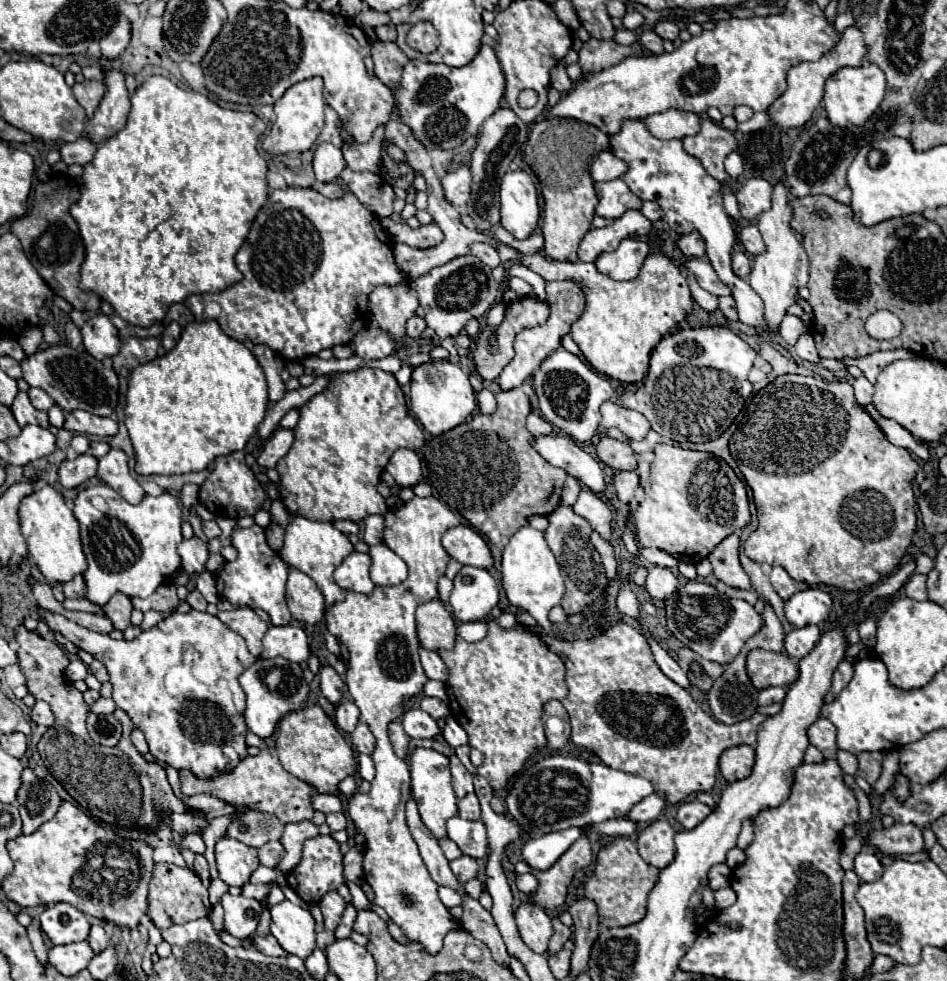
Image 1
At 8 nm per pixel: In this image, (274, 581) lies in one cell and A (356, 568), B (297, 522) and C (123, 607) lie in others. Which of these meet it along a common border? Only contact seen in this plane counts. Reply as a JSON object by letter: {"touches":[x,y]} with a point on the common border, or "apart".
{"A":"apart","B":{"touches":[282,559]},"C":"apart"}

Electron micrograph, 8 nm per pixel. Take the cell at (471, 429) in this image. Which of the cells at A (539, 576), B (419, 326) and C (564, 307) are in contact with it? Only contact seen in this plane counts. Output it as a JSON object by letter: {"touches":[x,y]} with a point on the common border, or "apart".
{"A":{"touches":[512,535]},"B":"apart","C":{"touches":[517,386]}}

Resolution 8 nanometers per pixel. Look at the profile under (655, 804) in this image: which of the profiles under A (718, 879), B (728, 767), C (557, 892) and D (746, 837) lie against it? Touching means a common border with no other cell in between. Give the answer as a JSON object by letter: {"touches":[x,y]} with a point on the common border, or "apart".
{"A":"apart","B":"apart","C":"apart","D":"apart"}

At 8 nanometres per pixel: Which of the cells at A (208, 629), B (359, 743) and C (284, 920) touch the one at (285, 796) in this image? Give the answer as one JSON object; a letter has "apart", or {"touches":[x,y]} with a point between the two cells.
{"A":{"touches":[211,777]},"B":"apart","C":"apart"}

